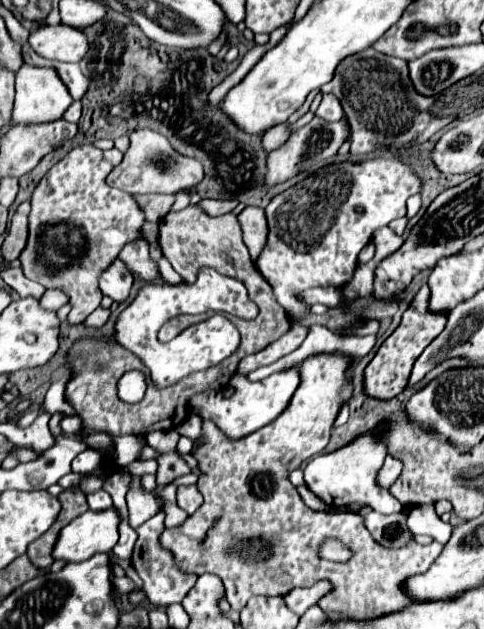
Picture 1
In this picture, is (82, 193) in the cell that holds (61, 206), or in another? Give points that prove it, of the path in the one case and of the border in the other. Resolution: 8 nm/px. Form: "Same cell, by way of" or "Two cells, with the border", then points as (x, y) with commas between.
Same cell, by way of (71, 200)

